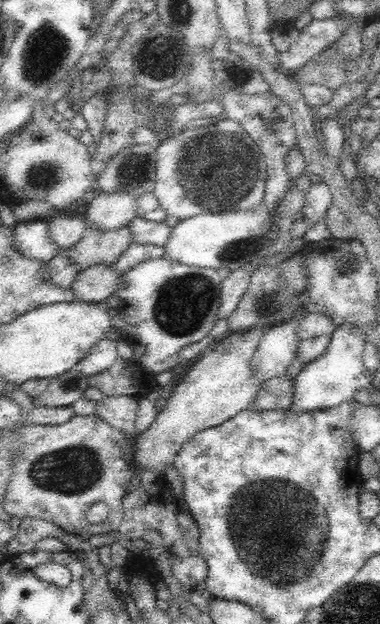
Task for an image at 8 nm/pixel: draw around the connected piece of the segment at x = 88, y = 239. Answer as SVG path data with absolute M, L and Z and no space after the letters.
M127 226L110 231L88 228L66 254L74 268L83 272L89 266L115 265L131 243L131 231Z

